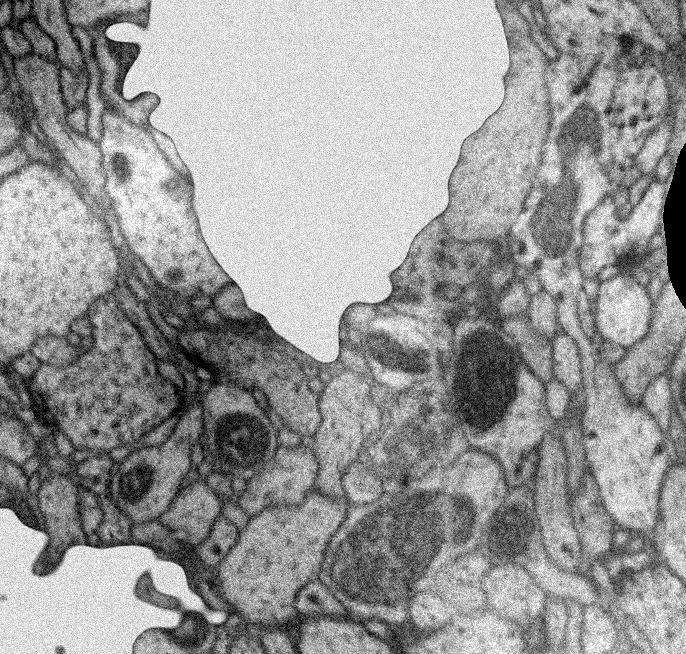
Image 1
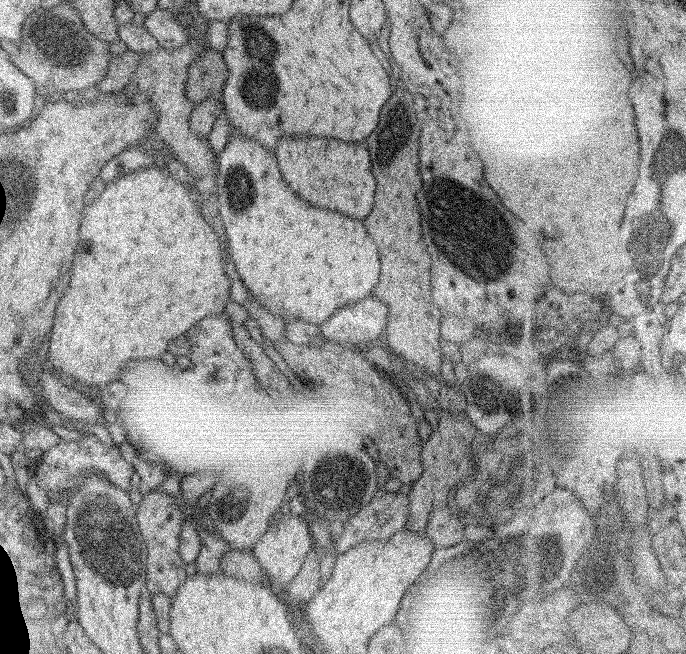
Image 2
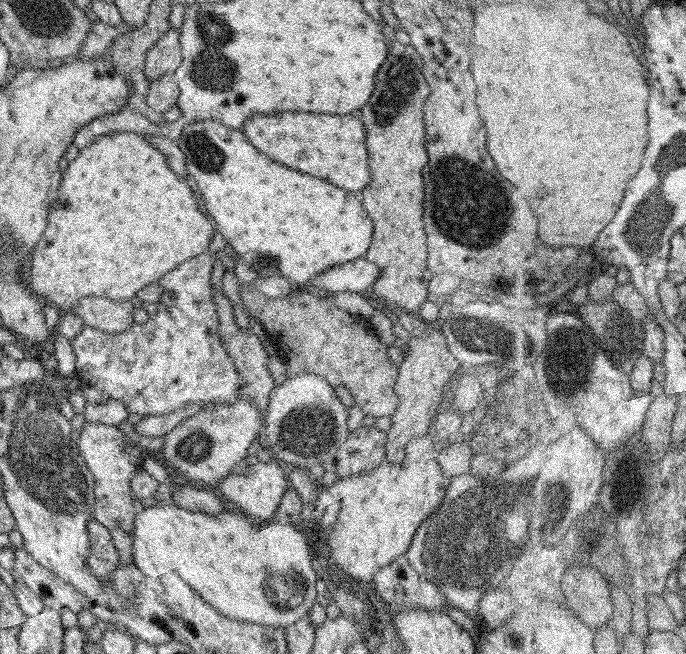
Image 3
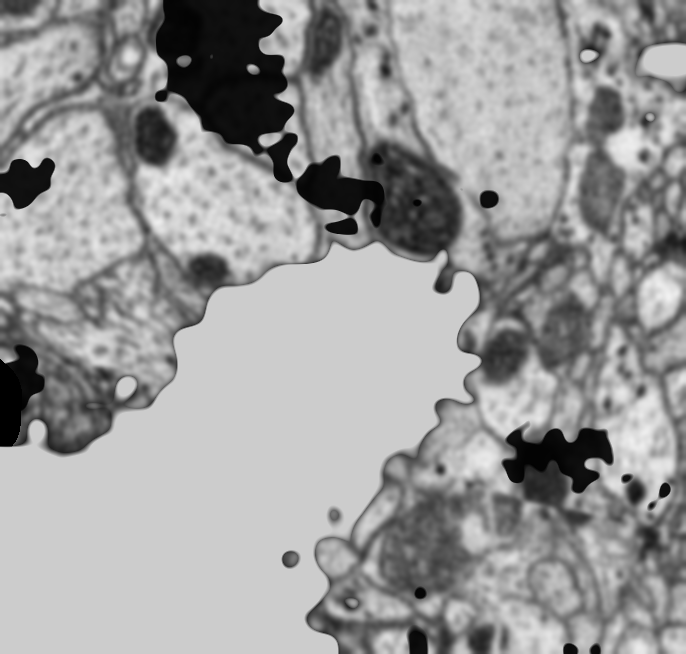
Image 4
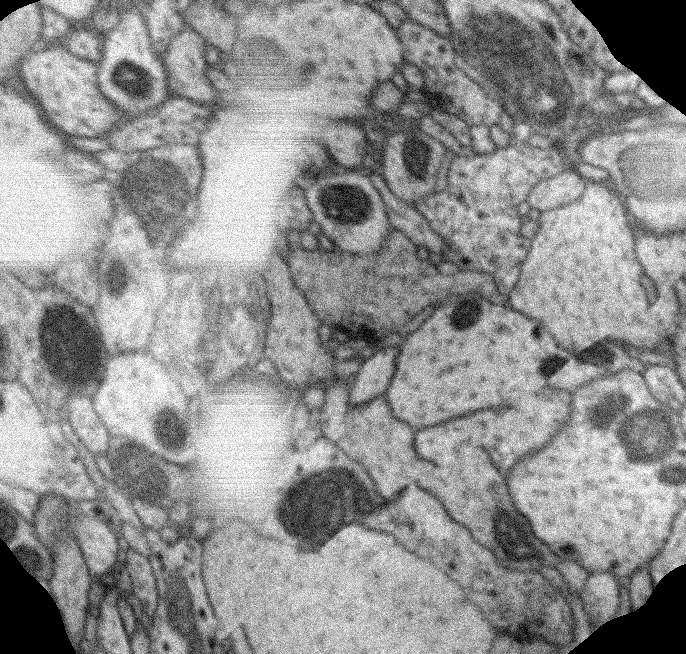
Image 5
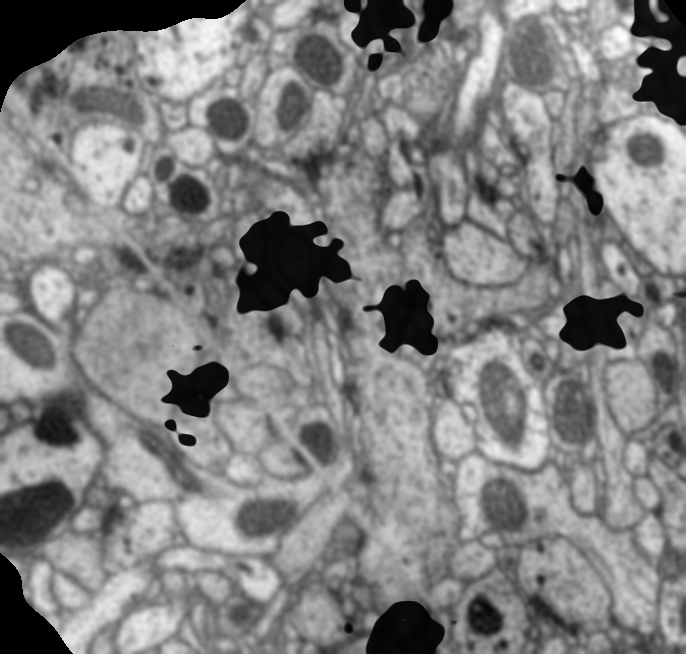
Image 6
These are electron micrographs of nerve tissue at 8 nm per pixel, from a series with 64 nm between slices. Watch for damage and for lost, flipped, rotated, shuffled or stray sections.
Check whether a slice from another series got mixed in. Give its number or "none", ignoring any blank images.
6

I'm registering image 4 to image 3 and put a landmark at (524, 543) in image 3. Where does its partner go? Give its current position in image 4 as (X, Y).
(483, 548)

